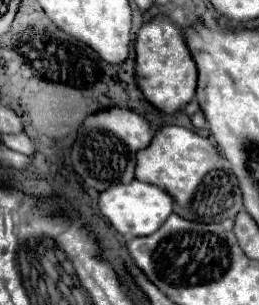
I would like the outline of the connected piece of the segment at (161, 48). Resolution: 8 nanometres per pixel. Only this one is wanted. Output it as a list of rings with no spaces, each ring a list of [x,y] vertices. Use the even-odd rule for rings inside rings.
[[[155,17],[145,23],[135,41],[135,81],[145,99],[161,113],[175,113],[195,97],[197,67],[191,61],[191,53],[183,41],[183,33],[167,17]]]

